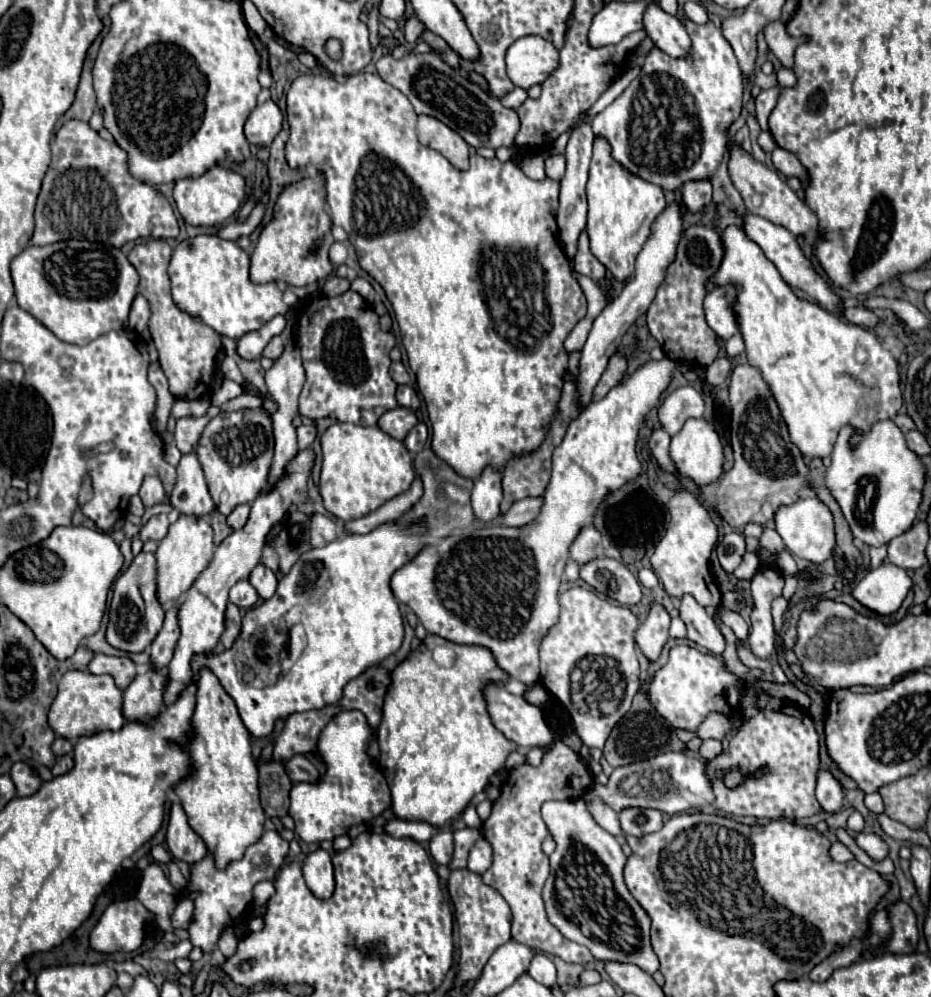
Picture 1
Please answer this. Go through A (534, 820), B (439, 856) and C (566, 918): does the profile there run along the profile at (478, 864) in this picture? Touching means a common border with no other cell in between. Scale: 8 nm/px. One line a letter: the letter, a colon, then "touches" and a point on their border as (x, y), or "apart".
A: touches (491, 853)
B: apart
C: apart

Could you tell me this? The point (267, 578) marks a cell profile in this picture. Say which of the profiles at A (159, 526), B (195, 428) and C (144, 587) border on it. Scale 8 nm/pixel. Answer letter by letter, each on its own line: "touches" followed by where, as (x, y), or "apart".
A: apart
B: apart
C: apart

